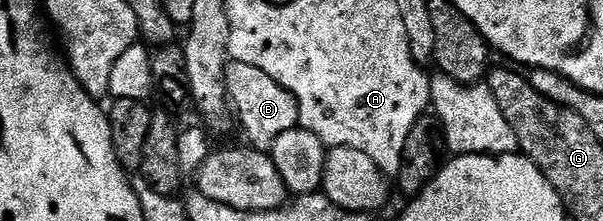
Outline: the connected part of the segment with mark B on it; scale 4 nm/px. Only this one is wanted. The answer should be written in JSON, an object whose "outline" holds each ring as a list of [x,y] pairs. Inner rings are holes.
{"outline":[[[239,60],[227,63],[226,92],[230,95],[237,121],[239,118],[247,138],[251,140],[247,141],[255,149],[268,150],[282,134],[299,127],[298,99],[256,66],[248,66]]]}

